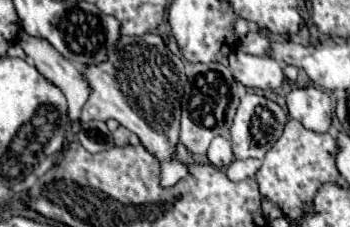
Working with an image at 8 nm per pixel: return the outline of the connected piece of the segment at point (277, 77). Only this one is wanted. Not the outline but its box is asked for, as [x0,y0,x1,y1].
[229,51,285,89]

